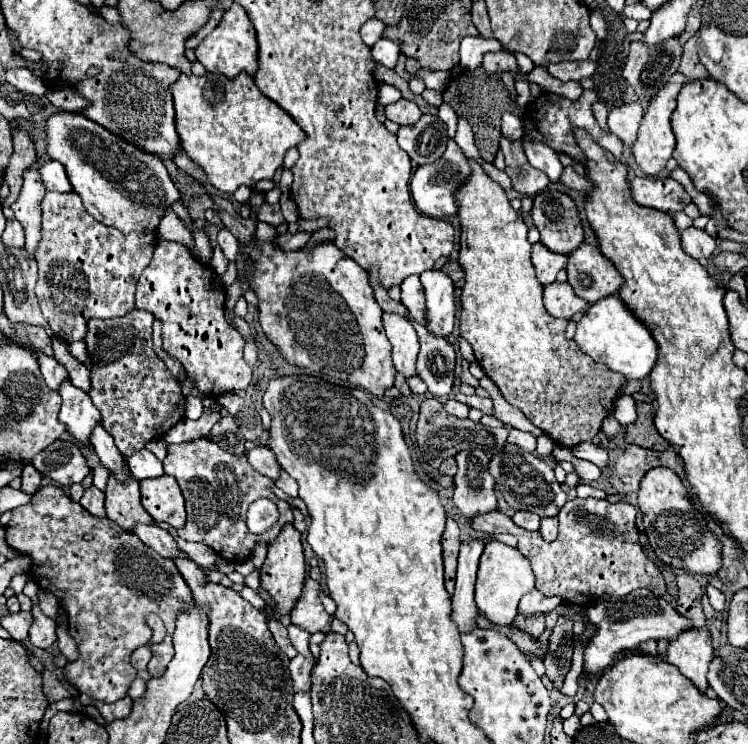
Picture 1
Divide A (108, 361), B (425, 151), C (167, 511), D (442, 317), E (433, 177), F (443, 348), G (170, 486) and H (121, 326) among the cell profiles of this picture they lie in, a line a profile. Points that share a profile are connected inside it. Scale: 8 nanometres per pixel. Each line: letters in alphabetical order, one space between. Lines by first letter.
A H
B
C G
D
E
F

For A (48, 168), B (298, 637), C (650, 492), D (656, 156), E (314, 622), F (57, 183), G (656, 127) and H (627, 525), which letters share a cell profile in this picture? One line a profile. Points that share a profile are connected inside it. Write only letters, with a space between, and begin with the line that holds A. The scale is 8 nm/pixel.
A F
B
C
D G
E
H

